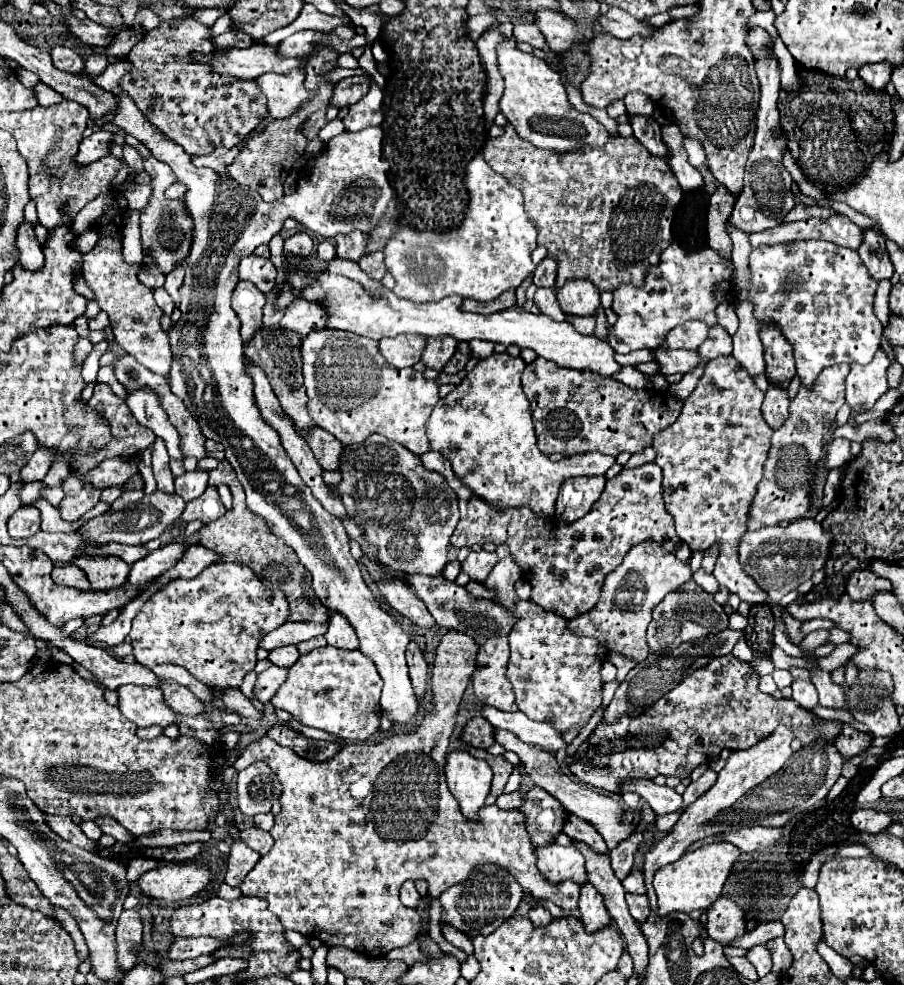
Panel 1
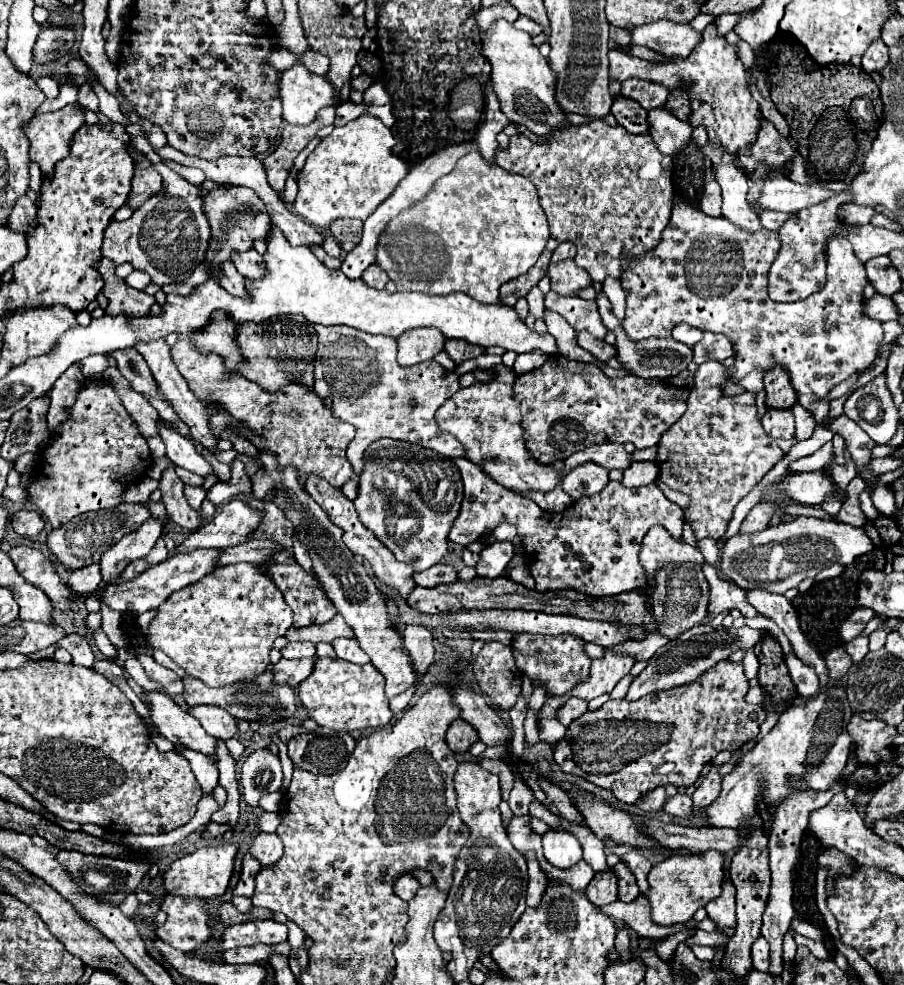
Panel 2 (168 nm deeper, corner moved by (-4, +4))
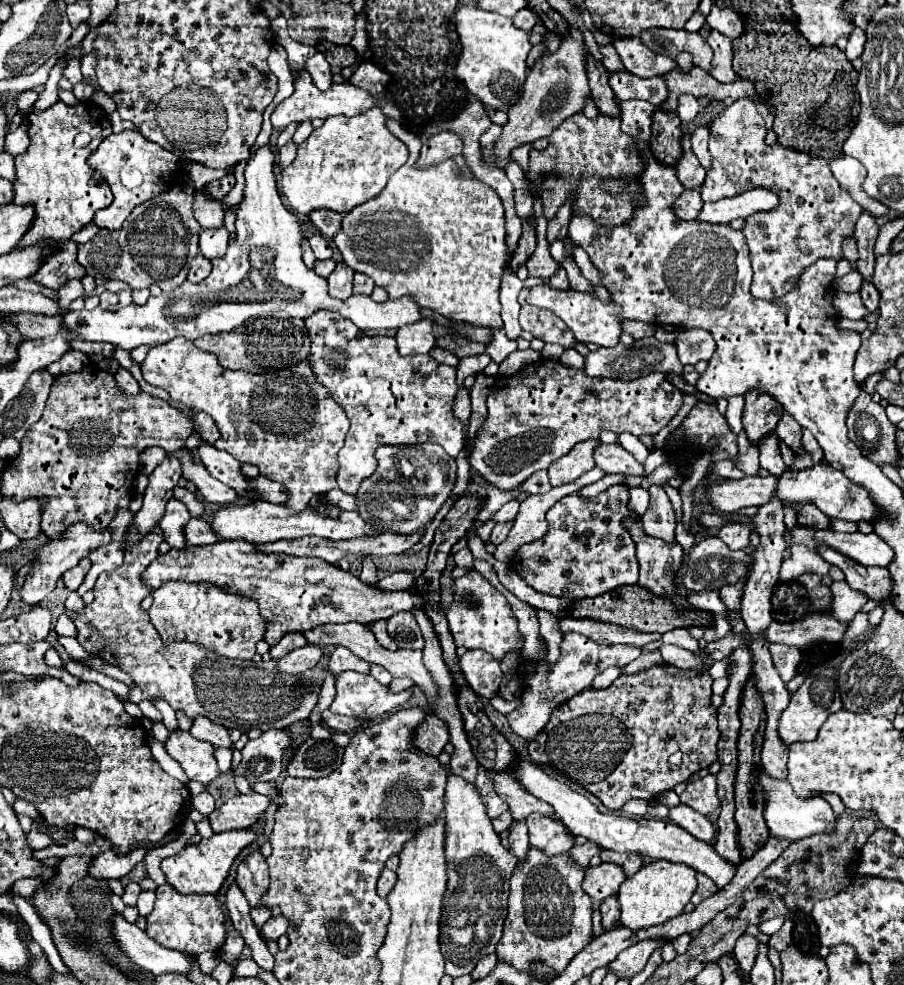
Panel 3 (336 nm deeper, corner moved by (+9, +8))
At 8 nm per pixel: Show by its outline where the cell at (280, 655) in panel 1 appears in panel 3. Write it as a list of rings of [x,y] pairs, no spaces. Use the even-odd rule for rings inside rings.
[[[287,632],[275,646],[271,646],[271,658],[279,660],[285,654],[289,654],[291,650],[297,650],[301,646],[307,646],[307,640],[301,632]]]

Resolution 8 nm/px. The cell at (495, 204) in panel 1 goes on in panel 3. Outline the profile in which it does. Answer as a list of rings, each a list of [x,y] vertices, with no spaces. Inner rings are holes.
[[[389,117],[387,128],[409,148],[409,160],[389,178],[379,198],[371,198],[371,202],[355,206],[351,214],[343,214],[339,234],[333,238],[343,262],[353,272],[373,278],[377,286],[387,290],[391,300],[409,296],[421,308],[431,308],[449,320],[501,328],[499,282],[505,266],[505,214],[499,196],[487,184],[463,178],[453,160],[441,162],[441,166],[415,166],[419,158],[417,136]]]

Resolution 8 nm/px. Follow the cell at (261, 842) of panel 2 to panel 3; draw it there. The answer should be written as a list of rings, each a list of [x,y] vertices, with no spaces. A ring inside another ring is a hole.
[[[259,852],[245,858],[237,868],[237,880],[235,882],[237,882],[239,890],[243,892],[243,896],[247,898],[251,908],[263,906],[261,898],[269,886],[269,870],[267,870],[265,858]]]

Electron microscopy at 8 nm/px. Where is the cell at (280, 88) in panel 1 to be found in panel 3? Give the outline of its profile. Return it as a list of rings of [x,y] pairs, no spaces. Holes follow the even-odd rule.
[[[301,72],[295,78],[295,92],[273,110],[271,124],[273,124],[275,130],[283,130],[291,122],[303,122],[303,120],[315,120],[315,118],[327,120],[329,116],[355,116],[355,114],[363,114],[363,110],[369,110],[369,108],[377,106],[377,100],[381,100],[381,96],[371,96],[363,88],[357,88],[349,82],[333,84],[327,92],[321,92],[311,82],[309,72]]]

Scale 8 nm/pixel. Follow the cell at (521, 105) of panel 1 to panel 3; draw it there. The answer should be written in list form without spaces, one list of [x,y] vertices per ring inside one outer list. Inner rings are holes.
[[[475,2],[457,6],[451,24],[455,24],[461,40],[461,54],[455,66],[455,80],[461,82],[467,92],[479,98],[487,108],[507,110],[523,94],[523,82],[527,74],[525,60],[531,50],[529,34],[515,28],[511,18],[479,10]]]

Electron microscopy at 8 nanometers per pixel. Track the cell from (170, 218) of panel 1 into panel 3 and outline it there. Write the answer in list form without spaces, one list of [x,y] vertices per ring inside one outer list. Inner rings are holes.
[[[175,184],[169,192],[163,192],[161,196],[153,198],[151,204],[137,206],[129,218],[125,220],[121,230],[99,230],[93,240],[79,246],[79,264],[87,270],[87,276],[93,278],[107,278],[107,280],[123,280],[133,290],[149,288],[151,284],[157,284],[163,292],[171,292],[177,286],[181,286],[187,278],[189,262],[199,252],[199,222],[193,218],[193,188],[187,184]]]

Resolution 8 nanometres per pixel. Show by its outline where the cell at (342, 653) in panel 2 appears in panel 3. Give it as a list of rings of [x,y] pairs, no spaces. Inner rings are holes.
[[[337,646],[331,654],[331,660],[329,660],[329,670],[337,676],[345,670],[353,670],[353,672],[359,672],[359,674],[369,674],[369,664],[355,658],[355,654],[351,654],[351,650],[343,648],[343,646]]]

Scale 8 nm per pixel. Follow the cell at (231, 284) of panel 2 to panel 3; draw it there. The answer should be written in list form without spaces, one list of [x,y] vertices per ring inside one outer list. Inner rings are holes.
[[[197,254],[197,256],[191,260],[187,280],[189,280],[189,282],[201,282],[203,278],[207,278],[209,272],[211,272],[211,262],[209,262],[207,258],[203,258],[203,254]]]

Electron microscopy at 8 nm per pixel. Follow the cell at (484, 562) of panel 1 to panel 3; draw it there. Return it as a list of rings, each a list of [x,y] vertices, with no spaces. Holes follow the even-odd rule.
[[[507,522],[507,524],[497,524],[497,526],[493,528],[493,532],[491,532],[491,542],[493,542],[495,546],[497,546],[497,544],[501,544],[501,542],[507,538],[507,534],[509,534],[511,526],[513,526],[513,522]]]

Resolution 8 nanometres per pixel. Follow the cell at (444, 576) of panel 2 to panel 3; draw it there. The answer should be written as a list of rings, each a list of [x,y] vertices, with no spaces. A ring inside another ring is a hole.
[[[395,572],[395,574],[379,580],[377,582],[377,588],[379,590],[391,590],[391,592],[395,592],[395,590],[409,590],[411,584],[415,584],[415,578],[411,574]]]

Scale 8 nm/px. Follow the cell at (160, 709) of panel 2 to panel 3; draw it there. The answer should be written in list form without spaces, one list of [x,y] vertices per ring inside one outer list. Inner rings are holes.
[[[173,732],[165,742],[167,752],[181,764],[189,780],[197,780],[201,784],[209,784],[219,776],[219,768],[213,756],[209,742],[193,738],[189,732]]]

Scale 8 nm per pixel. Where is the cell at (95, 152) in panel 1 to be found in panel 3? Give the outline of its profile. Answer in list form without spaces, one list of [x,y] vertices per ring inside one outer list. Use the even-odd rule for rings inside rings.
[[[57,100],[47,110],[35,110],[27,116],[27,134],[31,138],[25,154],[15,158],[15,182],[13,182],[13,202],[23,206],[31,204],[35,208],[35,220],[31,230],[23,236],[19,246],[31,246],[41,240],[49,240],[53,244],[61,244],[61,250],[51,254],[33,276],[35,282],[59,290],[65,282],[73,278],[83,278],[85,270],[77,262],[77,244],[71,242],[71,236],[79,232],[85,224],[89,224],[97,210],[107,208],[113,202],[113,194],[107,184],[93,182],[93,168],[87,164],[87,158],[95,152],[95,148],[111,134],[111,122],[107,112],[95,106],[93,102],[79,102],[69,106]],[[87,132],[91,142],[85,148],[75,148],[73,140],[77,134]]]

